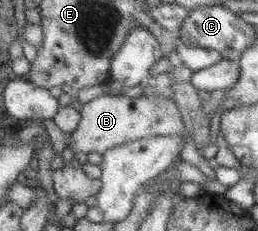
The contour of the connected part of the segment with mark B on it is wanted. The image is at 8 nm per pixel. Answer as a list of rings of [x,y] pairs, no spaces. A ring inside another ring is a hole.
[[[103,93],[93,98],[92,100],[82,104],[81,111],[80,111],[80,121],[78,123],[78,127],[75,131],[70,133],[71,134],[70,139],[66,139],[66,147],[69,147],[74,153],[77,151],[82,151],[82,153],[87,154],[87,153],[90,153],[91,151],[95,151],[96,153],[103,154],[106,150],[114,146],[122,145],[124,144],[124,142],[129,142],[132,140],[142,139],[142,138],[151,137],[151,136],[162,137],[162,136],[182,134],[184,133],[183,131],[184,125],[185,124],[181,121],[181,116],[179,111],[177,110],[175,103],[171,99],[169,100],[168,98],[164,98],[162,96],[156,96],[156,98],[142,98],[142,97],[128,98],[128,97],[124,97],[120,95],[115,96],[108,93]]]

